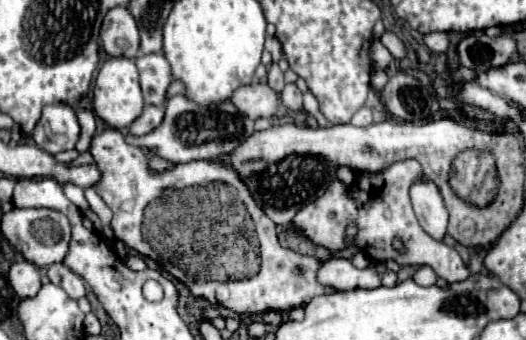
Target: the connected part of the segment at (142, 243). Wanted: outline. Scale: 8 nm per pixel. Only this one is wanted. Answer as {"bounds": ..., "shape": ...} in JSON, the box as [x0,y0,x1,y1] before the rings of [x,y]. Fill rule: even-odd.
{"bounds":[90,129,336,315],"shape":[[[106,129],[104,133],[96,135],[92,139],[90,153],[96,163],[100,163],[100,171],[104,171],[104,179],[100,179],[94,189],[114,213],[112,229],[116,239],[124,241],[140,255],[160,263],[162,269],[166,269],[172,277],[186,283],[196,297],[224,305],[234,313],[256,315],[264,311],[290,311],[294,307],[304,307],[316,295],[328,295],[336,291],[334,287],[324,287],[318,283],[318,259],[284,249],[278,243],[276,223],[272,223],[260,211],[260,207],[256,207],[244,183],[236,179],[236,171],[228,171],[228,167],[222,163],[192,161],[176,165],[164,175],[152,175],[148,171],[148,159],[144,151],[140,147],[128,145],[122,133],[116,129]]]}

